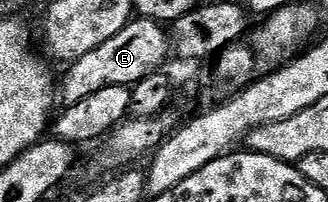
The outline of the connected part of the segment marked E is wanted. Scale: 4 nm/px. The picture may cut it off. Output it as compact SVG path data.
M136 17L129 21L126 27L122 27L122 31L118 31L118 35L113 35L110 39L106 39L106 43L102 43L102 47L94 47L94 51L90 51L90 55L82 55L77 61L71 62L67 66L68 69L64 73L64 78L58 81L58 101L61 106L73 105L86 99L86 95L94 95L94 91L102 91L102 87L114 87L115 85L134 86L142 79L146 79L146 75L153 71L159 70L160 65L170 57L170 33L161 22L151 21L145 17Z

